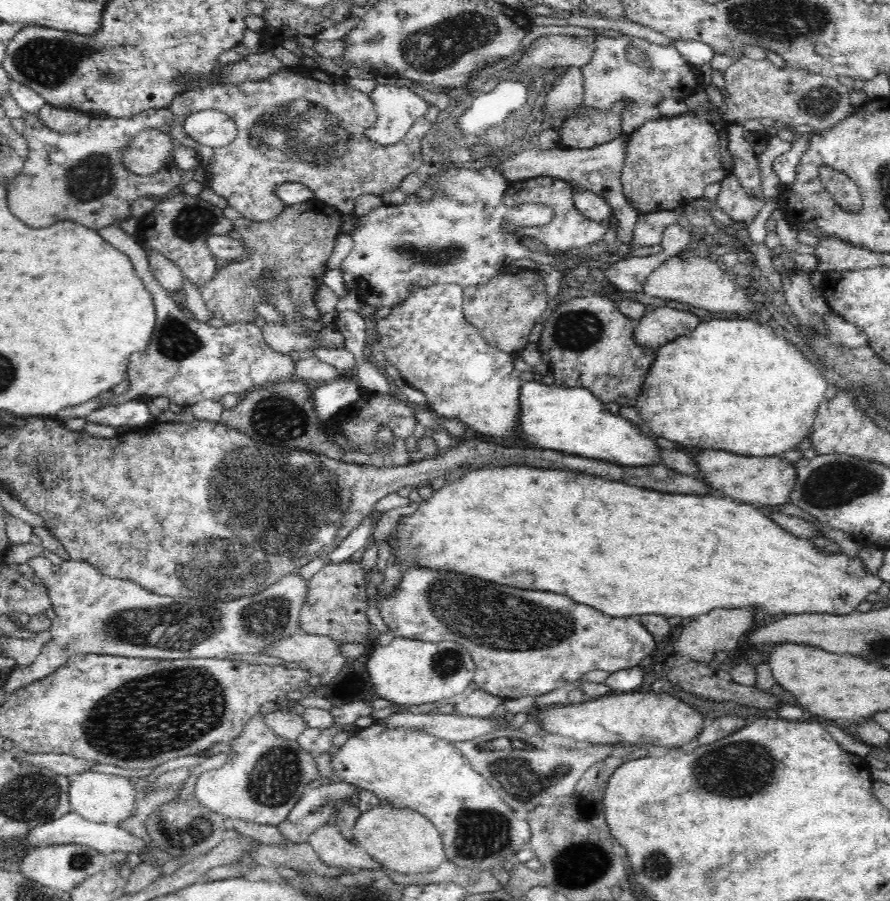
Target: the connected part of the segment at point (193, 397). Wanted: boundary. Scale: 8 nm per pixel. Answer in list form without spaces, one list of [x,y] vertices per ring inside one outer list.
[[[119,224],[101,228],[100,236],[131,258],[137,275],[152,293],[156,309],[154,334],[146,350],[134,352],[130,356],[127,368],[130,389],[127,393],[110,402],[97,398],[82,402],[78,406],[62,408],[58,410],[56,418],[62,422],[69,418],[86,418],[105,403],[120,404],[132,399],[138,400],[141,395],[168,397],[174,404],[189,407],[201,400],[222,400],[227,394],[242,397],[250,391],[262,389],[292,376],[294,360],[288,354],[274,351],[264,339],[263,330],[253,323],[234,323],[214,328],[196,318],[188,318],[181,305],[172,299],[172,293],[166,292],[156,280],[139,237],[124,232]]]

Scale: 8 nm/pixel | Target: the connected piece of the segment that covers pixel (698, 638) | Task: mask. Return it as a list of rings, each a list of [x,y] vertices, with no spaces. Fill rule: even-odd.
[[[740,608],[740,610],[714,610],[706,616],[694,618],[682,631],[677,640],[672,643],[672,655],[682,658],[686,656],[689,661],[696,661],[710,665],[715,660],[718,652],[729,652],[733,654],[740,636],[746,634],[754,626],[754,610],[750,608]]]

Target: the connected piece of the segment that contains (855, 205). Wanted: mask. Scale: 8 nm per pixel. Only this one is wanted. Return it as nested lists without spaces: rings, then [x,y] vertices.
[[[824,165],[819,168],[819,177],[841,208],[854,215],[862,210],[863,198],[859,186],[846,173]]]

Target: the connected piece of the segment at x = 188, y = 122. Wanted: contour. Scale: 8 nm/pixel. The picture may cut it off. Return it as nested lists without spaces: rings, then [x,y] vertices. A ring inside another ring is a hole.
[[[214,109],[189,114],[183,121],[182,130],[195,141],[215,149],[228,146],[238,134],[237,125],[231,116]]]

